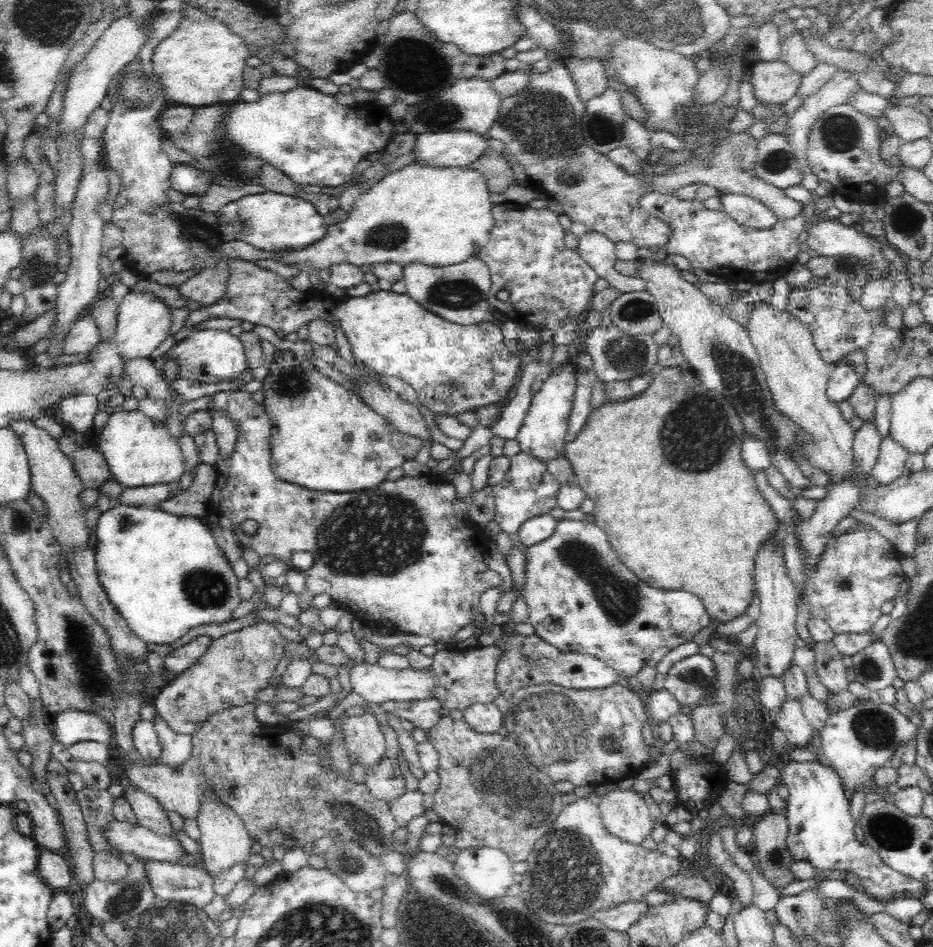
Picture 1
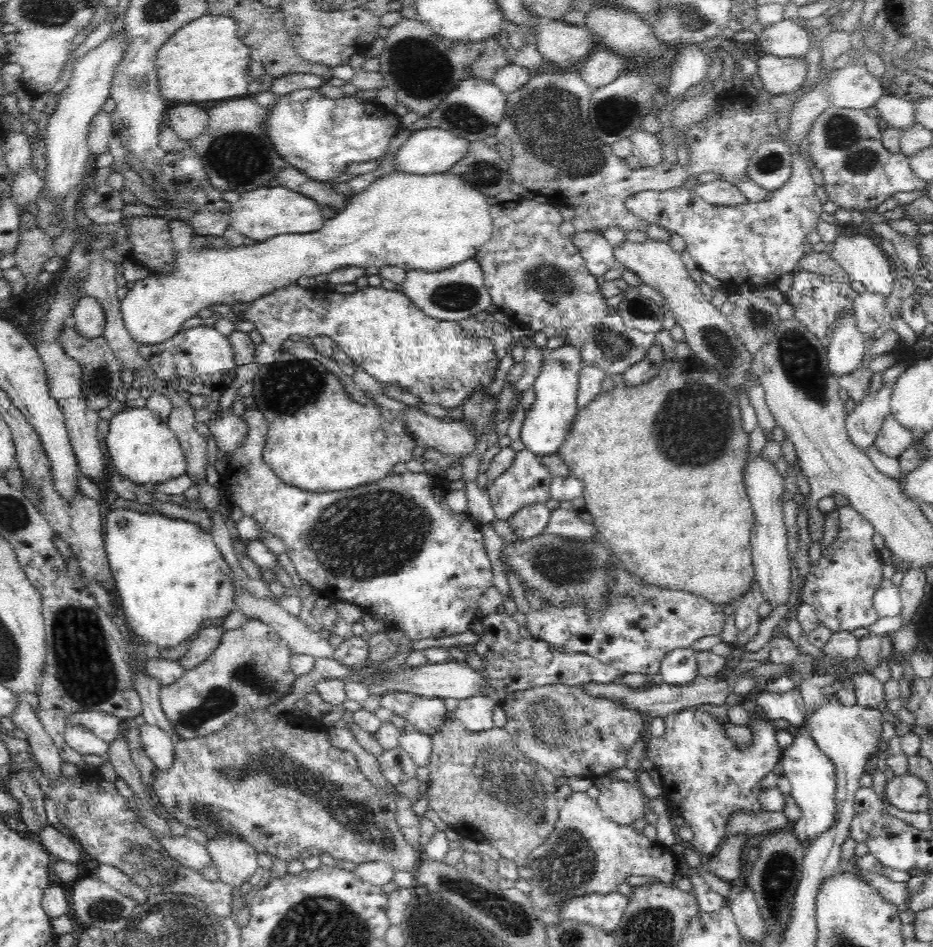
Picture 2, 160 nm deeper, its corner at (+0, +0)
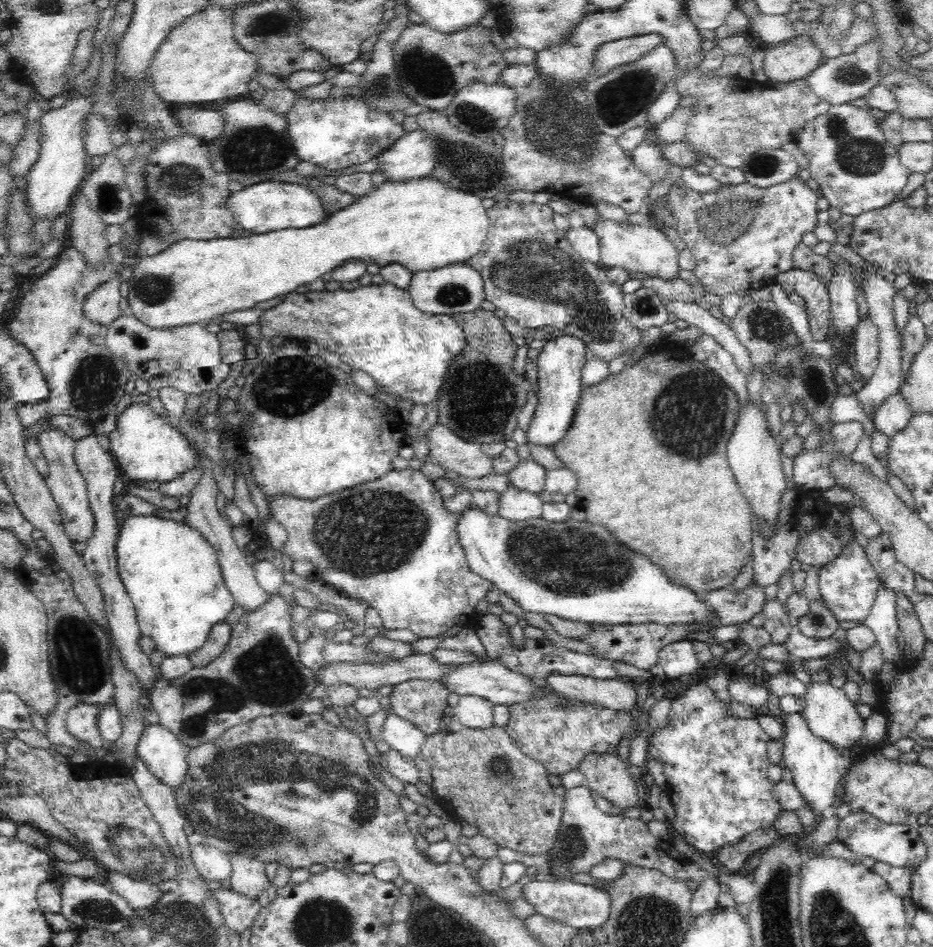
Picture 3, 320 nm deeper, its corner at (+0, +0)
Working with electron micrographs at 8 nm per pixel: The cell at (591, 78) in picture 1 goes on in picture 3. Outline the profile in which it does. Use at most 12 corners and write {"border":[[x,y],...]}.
{"border":[[662,35],[621,38],[596,50],[592,78],[643,57]]}

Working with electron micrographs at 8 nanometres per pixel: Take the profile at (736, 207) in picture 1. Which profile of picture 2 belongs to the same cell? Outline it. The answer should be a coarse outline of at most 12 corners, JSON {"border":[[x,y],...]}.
{"border":[[724,179],[696,183],[693,191],[710,204],[740,207],[748,202]]}

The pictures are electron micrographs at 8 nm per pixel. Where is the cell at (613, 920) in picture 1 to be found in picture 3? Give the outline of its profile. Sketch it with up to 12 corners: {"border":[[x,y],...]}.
{"border":[[536,879],[521,897],[578,930],[607,922],[611,896],[594,885]]}

